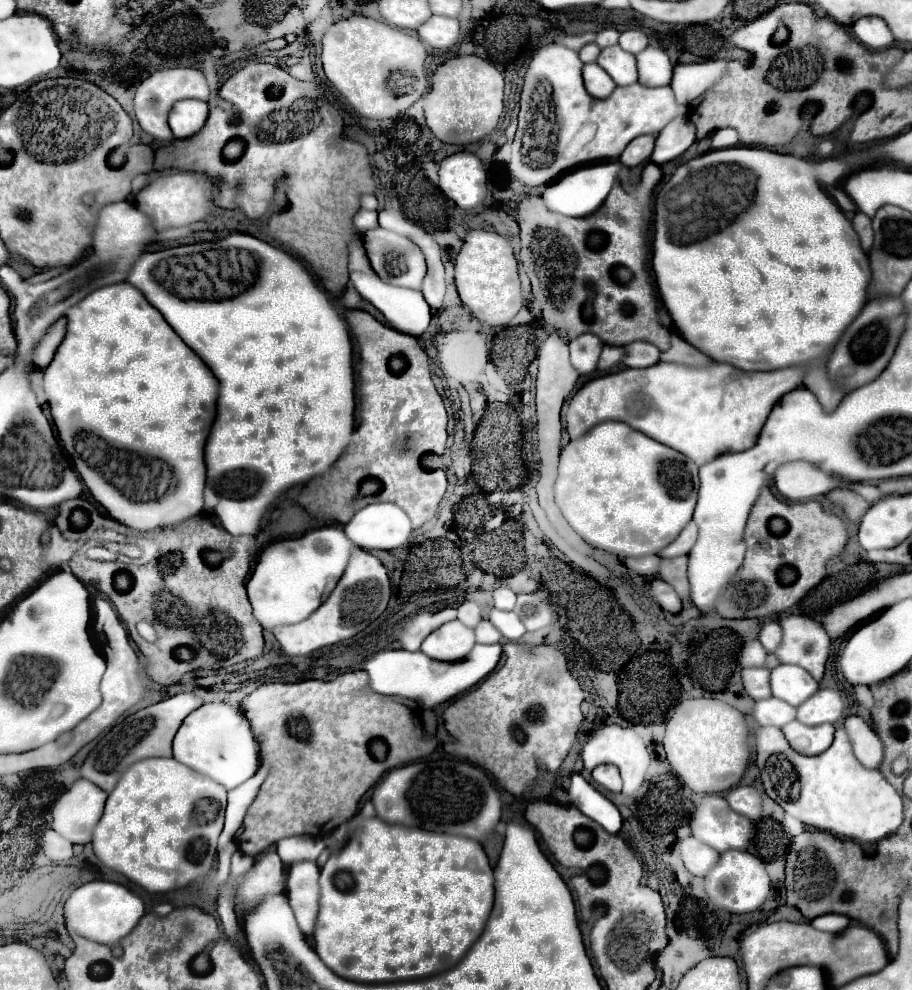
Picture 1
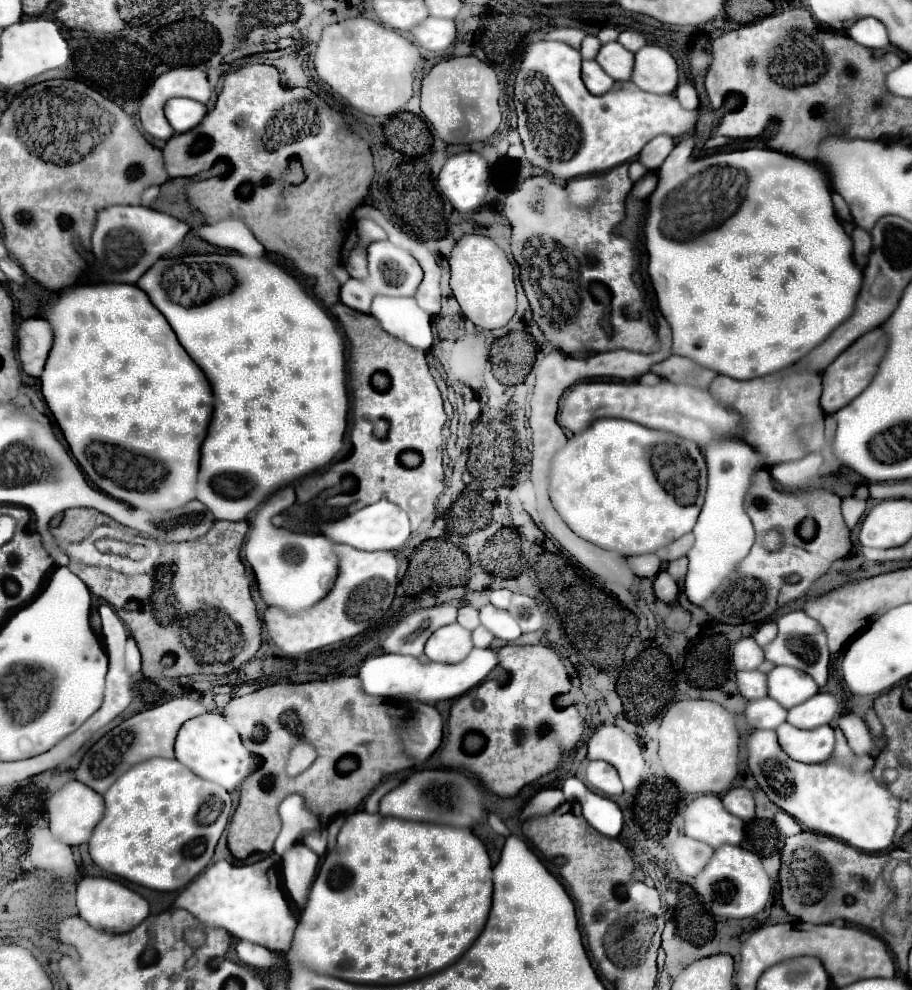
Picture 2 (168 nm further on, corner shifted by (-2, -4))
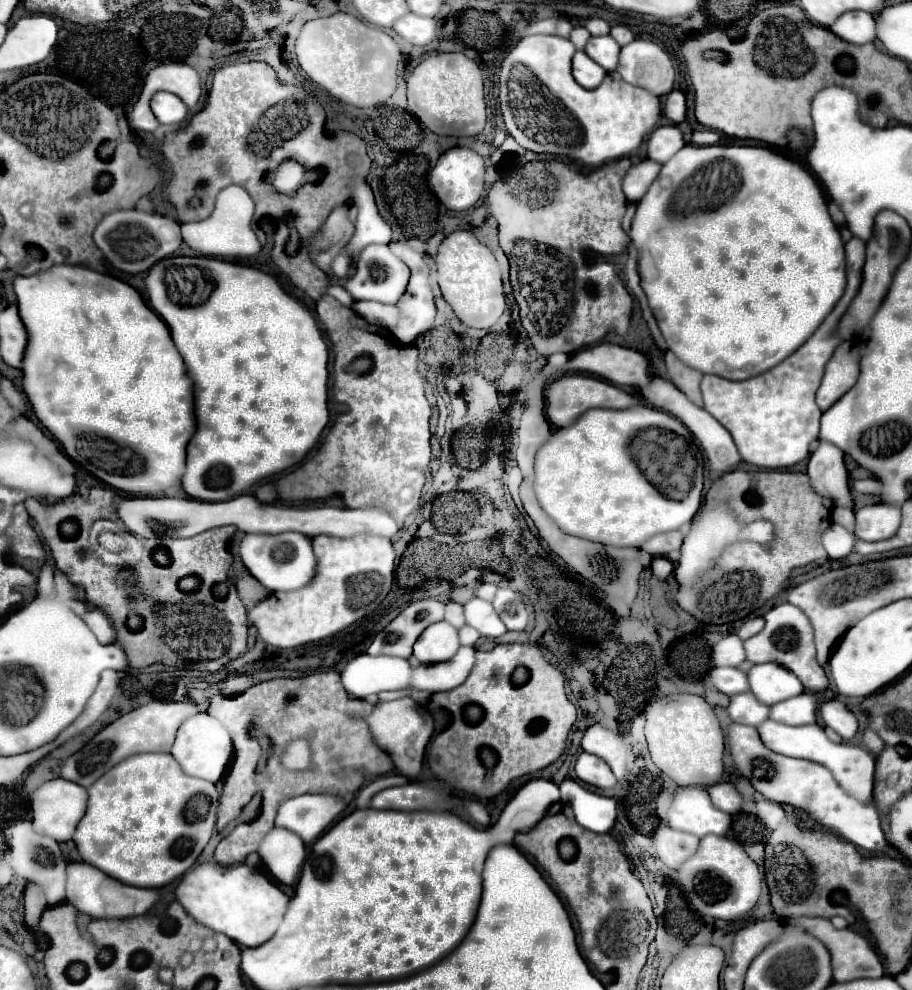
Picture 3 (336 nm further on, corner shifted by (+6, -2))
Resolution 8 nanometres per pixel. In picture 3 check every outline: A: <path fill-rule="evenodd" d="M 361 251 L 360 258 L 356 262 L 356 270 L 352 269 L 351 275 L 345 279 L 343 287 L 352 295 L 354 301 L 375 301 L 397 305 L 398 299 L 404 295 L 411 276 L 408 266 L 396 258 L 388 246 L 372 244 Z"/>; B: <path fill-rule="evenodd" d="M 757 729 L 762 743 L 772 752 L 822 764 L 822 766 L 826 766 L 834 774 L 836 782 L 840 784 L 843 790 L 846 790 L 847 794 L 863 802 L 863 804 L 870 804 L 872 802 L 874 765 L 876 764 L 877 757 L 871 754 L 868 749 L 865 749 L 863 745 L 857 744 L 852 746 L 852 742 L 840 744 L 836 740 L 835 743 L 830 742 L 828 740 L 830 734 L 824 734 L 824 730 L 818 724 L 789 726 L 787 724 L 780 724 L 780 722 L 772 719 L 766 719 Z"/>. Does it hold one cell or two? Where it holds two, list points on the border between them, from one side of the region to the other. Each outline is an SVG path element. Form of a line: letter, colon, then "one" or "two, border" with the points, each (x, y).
A: one
B: one

